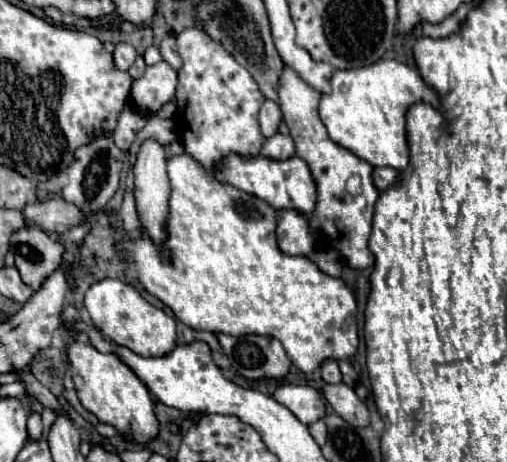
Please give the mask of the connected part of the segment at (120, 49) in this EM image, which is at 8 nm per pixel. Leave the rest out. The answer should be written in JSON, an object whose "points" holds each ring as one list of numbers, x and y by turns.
{"points":[[118,43,118,45,116,45,114,65,116,65,118,69,122,69,122,71,130,69,130,65,134,63,134,59,136,59,136,51,134,51,132,45,128,45,128,43]]}

